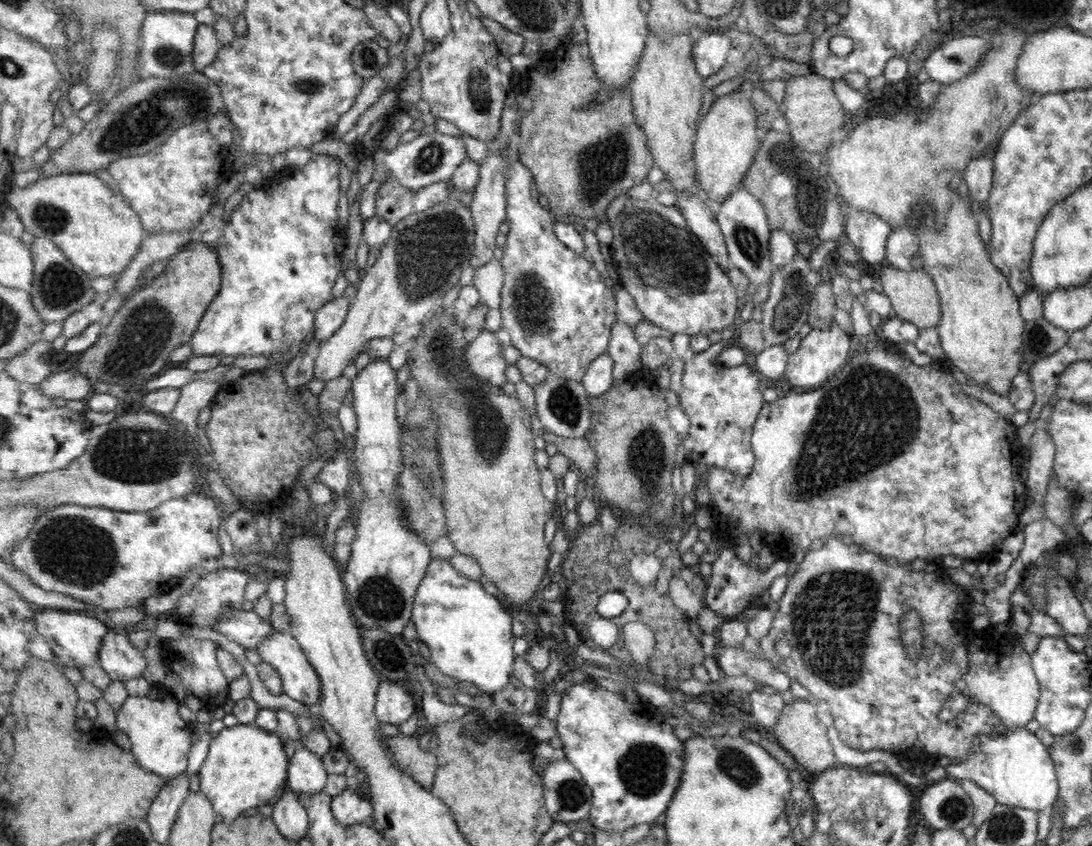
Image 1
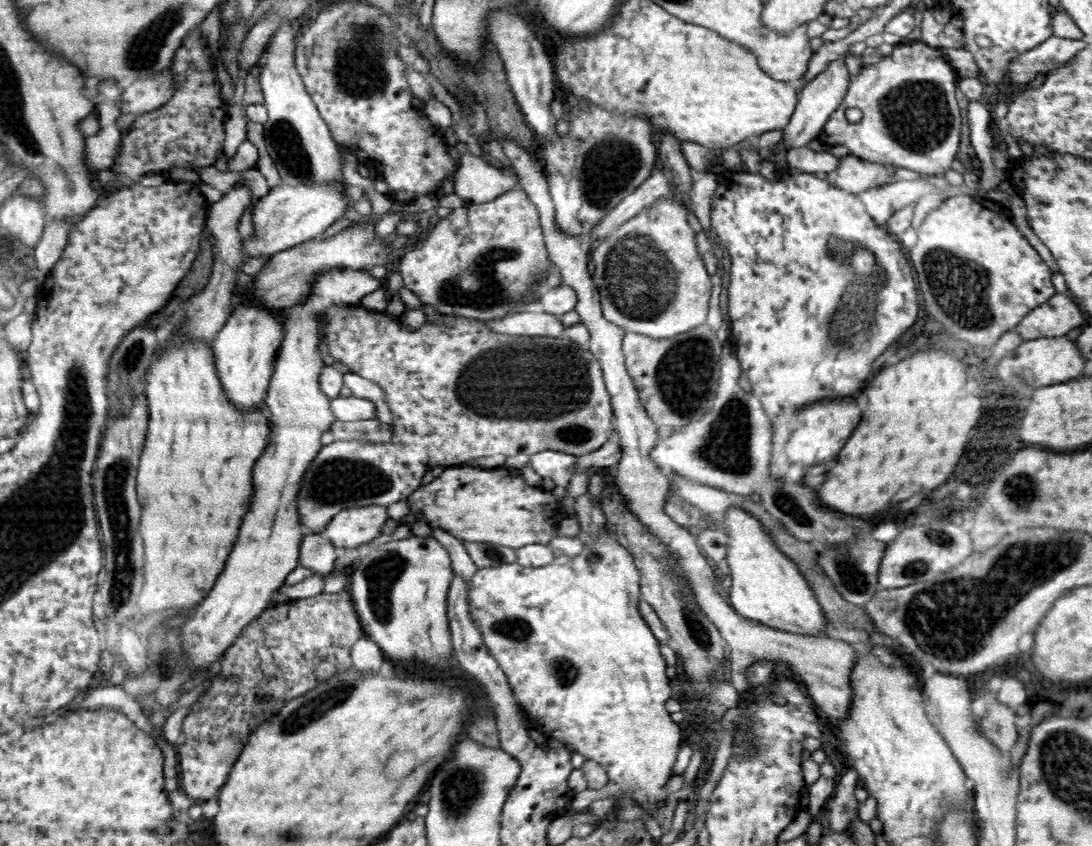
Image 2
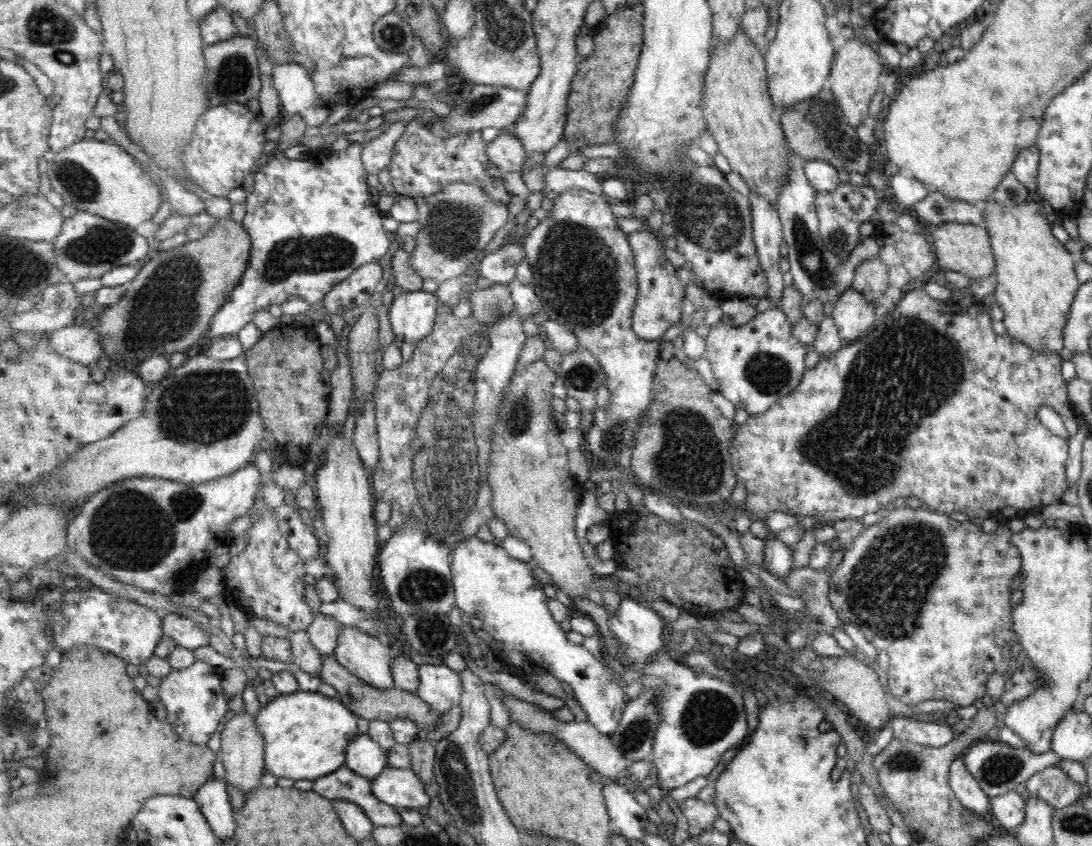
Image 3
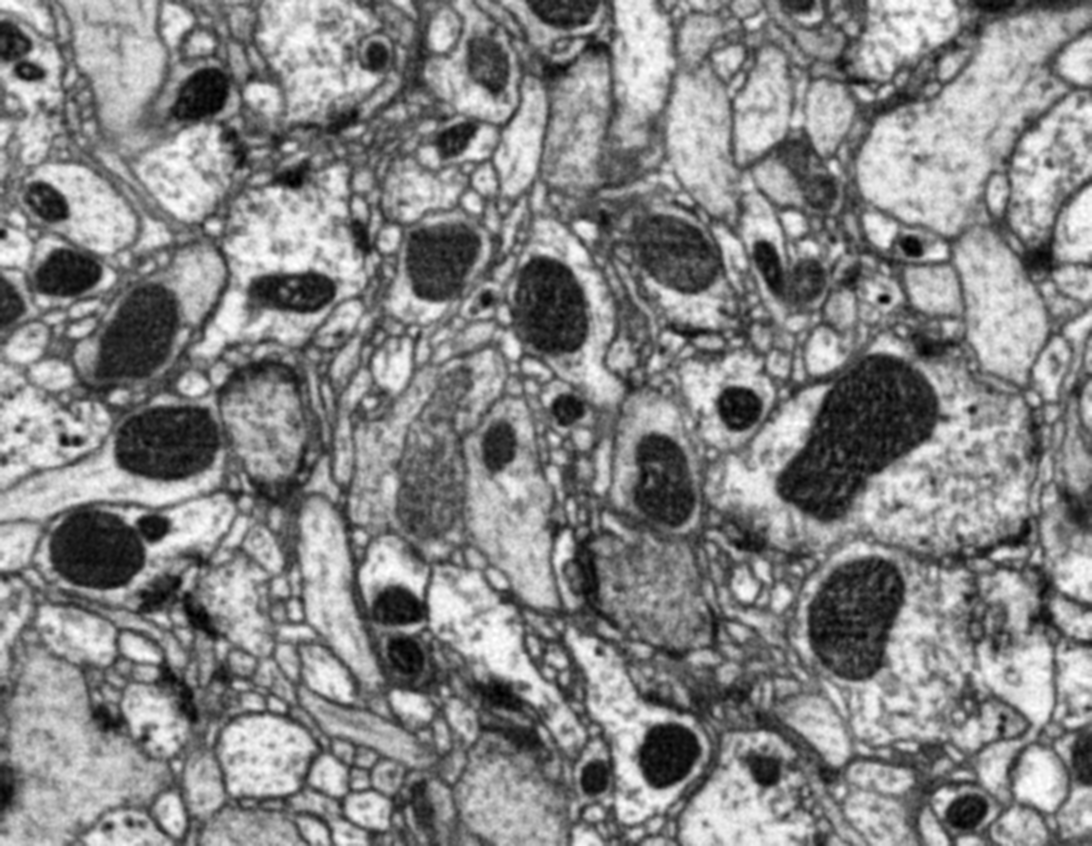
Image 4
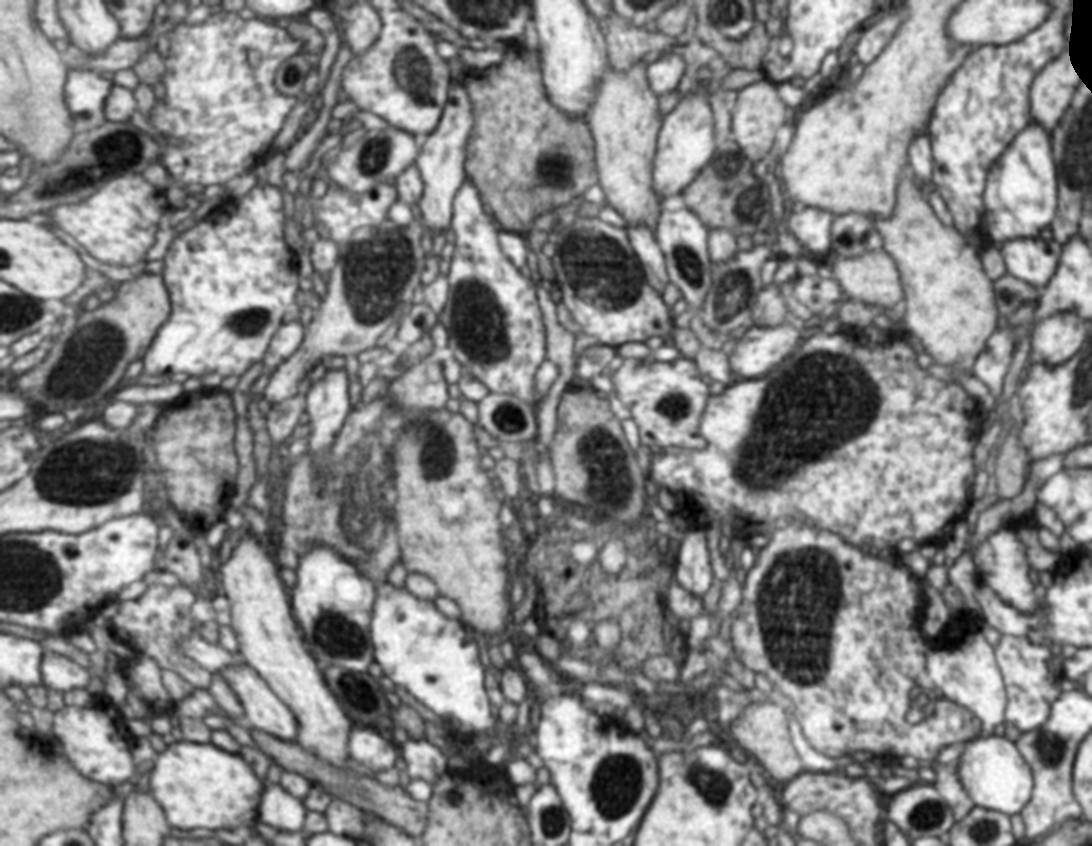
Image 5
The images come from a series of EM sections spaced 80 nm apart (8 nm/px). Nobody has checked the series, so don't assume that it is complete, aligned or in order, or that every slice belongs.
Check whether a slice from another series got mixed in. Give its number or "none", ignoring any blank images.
2

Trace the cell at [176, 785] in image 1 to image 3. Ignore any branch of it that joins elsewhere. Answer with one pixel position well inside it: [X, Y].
[213, 798]

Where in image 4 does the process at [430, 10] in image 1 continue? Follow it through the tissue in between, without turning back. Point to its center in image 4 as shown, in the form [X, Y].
[444, 30]

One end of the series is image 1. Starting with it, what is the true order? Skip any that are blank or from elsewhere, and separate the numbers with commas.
1, 5, 4, 3

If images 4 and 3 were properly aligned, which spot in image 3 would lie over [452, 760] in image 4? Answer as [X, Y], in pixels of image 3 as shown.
[484, 730]

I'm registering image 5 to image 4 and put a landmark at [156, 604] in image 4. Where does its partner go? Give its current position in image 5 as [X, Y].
[79, 627]

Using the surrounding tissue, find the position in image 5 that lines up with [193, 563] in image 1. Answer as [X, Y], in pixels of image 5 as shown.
[132, 581]

